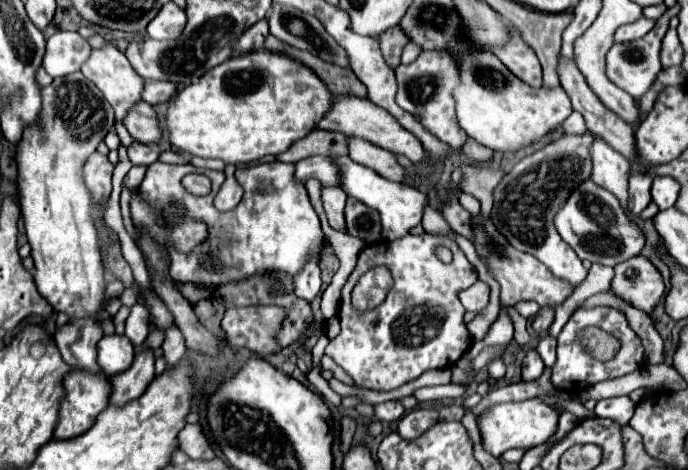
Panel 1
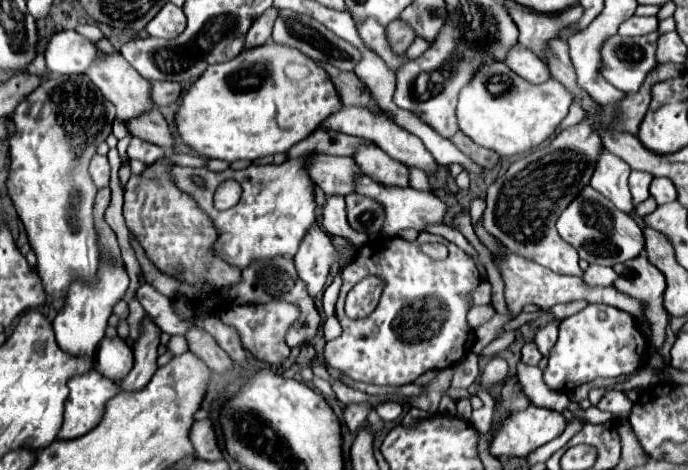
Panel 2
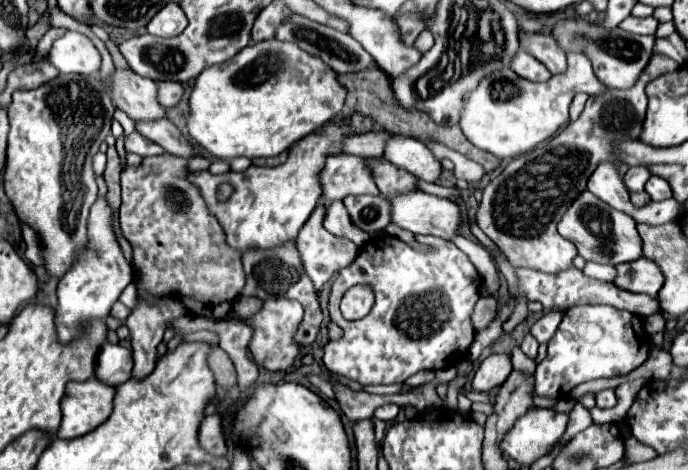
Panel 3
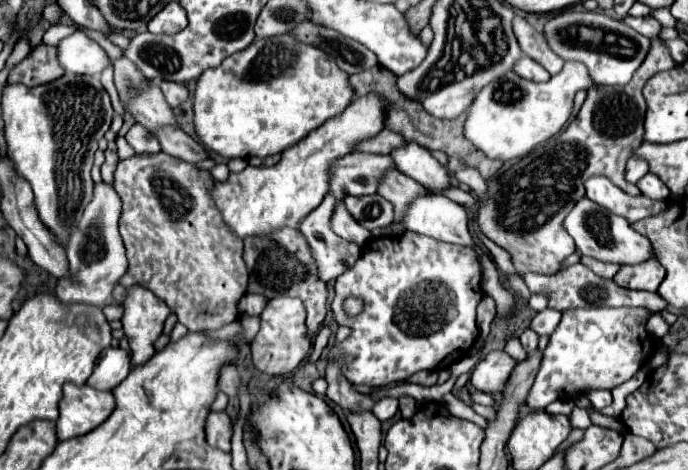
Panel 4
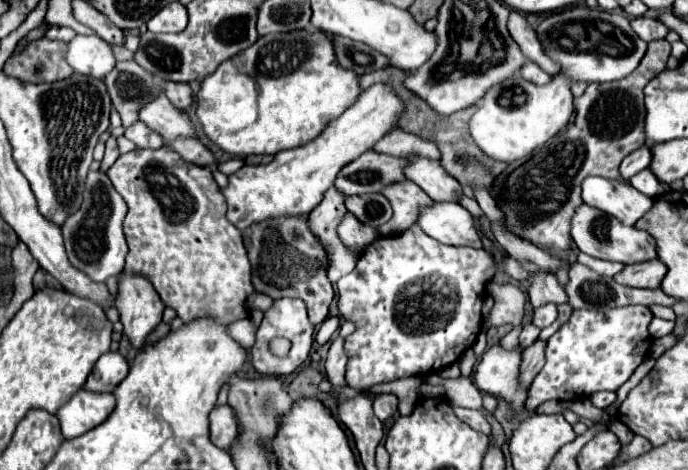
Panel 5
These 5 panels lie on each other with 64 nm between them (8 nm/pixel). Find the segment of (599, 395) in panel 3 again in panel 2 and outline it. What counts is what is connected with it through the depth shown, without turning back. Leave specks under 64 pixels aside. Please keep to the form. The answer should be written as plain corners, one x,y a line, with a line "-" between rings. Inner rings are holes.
608,390
602,400
598,402
598,408
600,410
608,410
608,412
614,412
614,414
630,414
630,408
632,408
632,402
618,390

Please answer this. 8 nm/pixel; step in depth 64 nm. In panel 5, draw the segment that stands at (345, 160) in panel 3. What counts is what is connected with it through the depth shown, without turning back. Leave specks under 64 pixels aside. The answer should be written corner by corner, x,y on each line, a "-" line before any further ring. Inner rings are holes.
364,152
358,160
344,166
336,178
336,188
346,196
382,192
388,184
406,182
404,168
408,166
406,158
386,156
378,152

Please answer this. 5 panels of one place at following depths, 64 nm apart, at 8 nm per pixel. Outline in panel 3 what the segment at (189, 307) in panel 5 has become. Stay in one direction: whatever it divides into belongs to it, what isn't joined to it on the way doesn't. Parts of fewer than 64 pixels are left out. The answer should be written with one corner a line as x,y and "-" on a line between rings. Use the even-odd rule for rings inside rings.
160,154
160,156
148,156
148,160
142,158
142,162
138,166
130,166
126,164
120,172
120,186
122,186
122,204
120,204
120,230
122,236
130,242
132,248
132,268
134,268
134,284
138,290
144,290
152,296
176,296
180,298
182,306
186,308
186,312
190,316
196,318
208,318
208,320
226,320
232,314
232,302
236,300
236,296
242,292
246,276
242,270
242,260
240,260
240,252
236,252
236,248
228,248
228,244
224,244
224,230
220,228
218,220
208,212
208,206
204,204
204,198
200,196
200,190
194,184
188,184
188,162
184,158
176,158
170,154

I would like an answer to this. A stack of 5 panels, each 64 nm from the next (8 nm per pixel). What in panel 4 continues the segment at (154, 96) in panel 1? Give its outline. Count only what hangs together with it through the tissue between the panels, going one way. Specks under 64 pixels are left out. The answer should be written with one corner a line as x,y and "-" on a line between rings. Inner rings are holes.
162,82
162,92
166,96
166,102
172,108
178,108
186,98
188,98
188,88
184,84
176,84
176,82

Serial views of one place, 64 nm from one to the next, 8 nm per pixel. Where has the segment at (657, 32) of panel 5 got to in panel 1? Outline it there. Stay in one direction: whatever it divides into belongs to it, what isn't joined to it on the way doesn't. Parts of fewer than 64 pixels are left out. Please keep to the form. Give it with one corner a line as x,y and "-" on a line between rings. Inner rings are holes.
642,18
642,20
636,20
632,24
624,24
616,30
614,34
614,40
616,42
626,42
626,40
636,40
636,38
642,38
644,34
648,34
652,28
654,28
656,20
648,20
648,18

